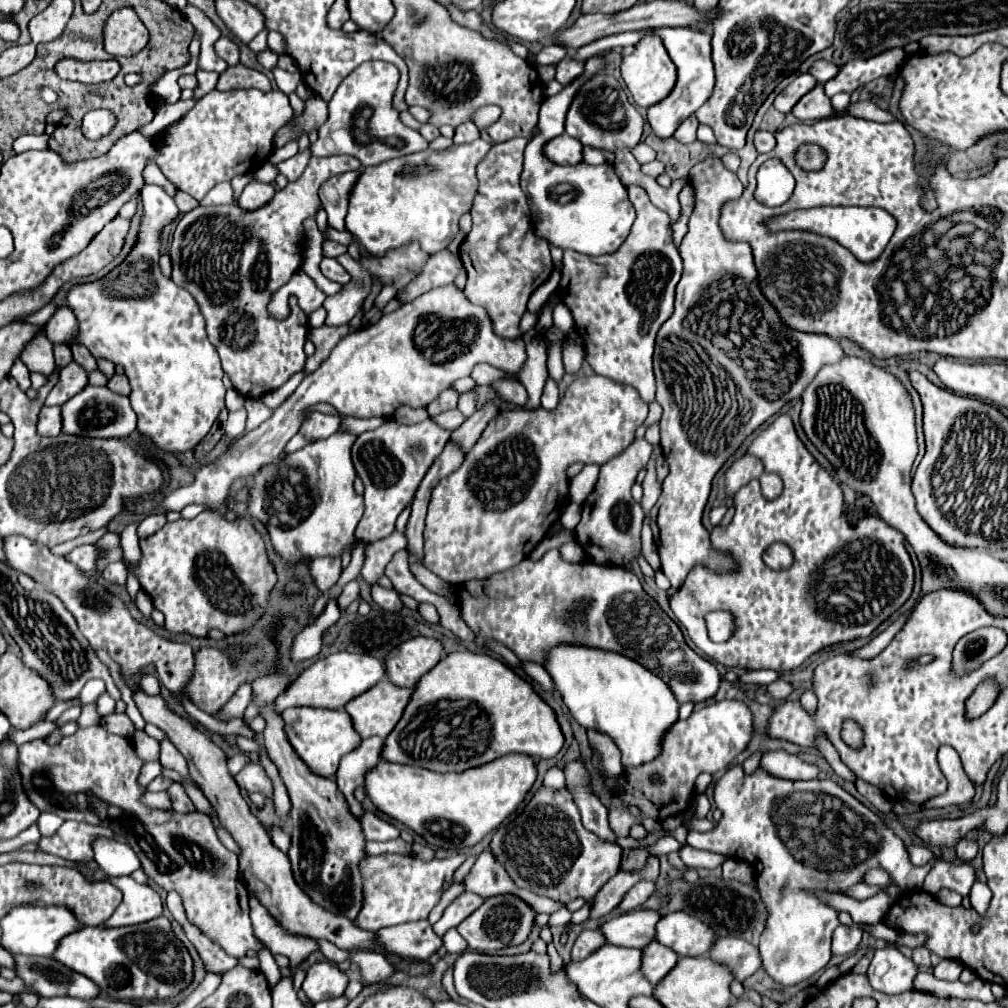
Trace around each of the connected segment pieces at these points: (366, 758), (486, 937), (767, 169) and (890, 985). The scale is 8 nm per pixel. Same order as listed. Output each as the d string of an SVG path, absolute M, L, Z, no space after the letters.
M373 736L373 738L367 738L367 740L361 740L361 744L349 752L349 756L343 756L341 758L341 764L339 764L339 770L335 774L335 780L337 780L337 786L339 790L345 794L347 802L349 802L349 808L355 816L363 816L365 810L363 806L355 800L353 796L353 790L357 786L363 786L363 778L365 778L365 772L371 770L379 756L381 756L381 746L383 746L383 738L379 736Z
M491 896L485 900L485 904L481 904L481 908L477 908L477 912L473 912L473 916L469 916L469 920L463 920L459 924L459 934L467 940L471 950L491 954L511 944L513 946L523 944L529 938L533 924L535 924L535 910L529 904L525 904L521 898Z
M771 158L757 172L755 200L765 206L781 206L795 188L795 180L785 165Z
M897 948L875 950L875 956L867 970L871 986L885 994L899 994L911 990L915 974L917 966L913 964L913 960L905 958Z

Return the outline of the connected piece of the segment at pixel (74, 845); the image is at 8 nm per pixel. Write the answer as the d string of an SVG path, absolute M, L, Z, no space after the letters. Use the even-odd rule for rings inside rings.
M63 822L63 826L57 830L55 836L51 838L41 838L39 850L61 856L65 860L93 860L93 850L91 850L91 840L95 836L113 836L111 828L105 826L93 826L85 822Z

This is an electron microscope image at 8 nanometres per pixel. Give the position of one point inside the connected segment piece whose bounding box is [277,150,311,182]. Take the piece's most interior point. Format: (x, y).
(291, 169)

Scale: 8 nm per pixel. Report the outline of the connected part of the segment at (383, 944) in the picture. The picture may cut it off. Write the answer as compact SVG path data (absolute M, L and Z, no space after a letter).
M419 920L419 922L381 928L377 932L377 944L383 952L389 954L427 960L443 946L443 938L439 938L433 932L427 920Z

